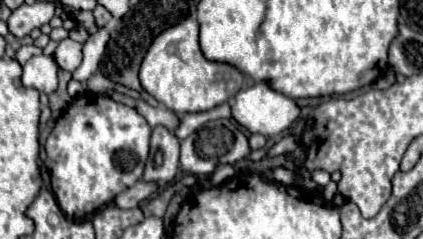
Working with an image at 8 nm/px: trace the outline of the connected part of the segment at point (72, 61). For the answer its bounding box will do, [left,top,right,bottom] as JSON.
[53,39,83,73]

